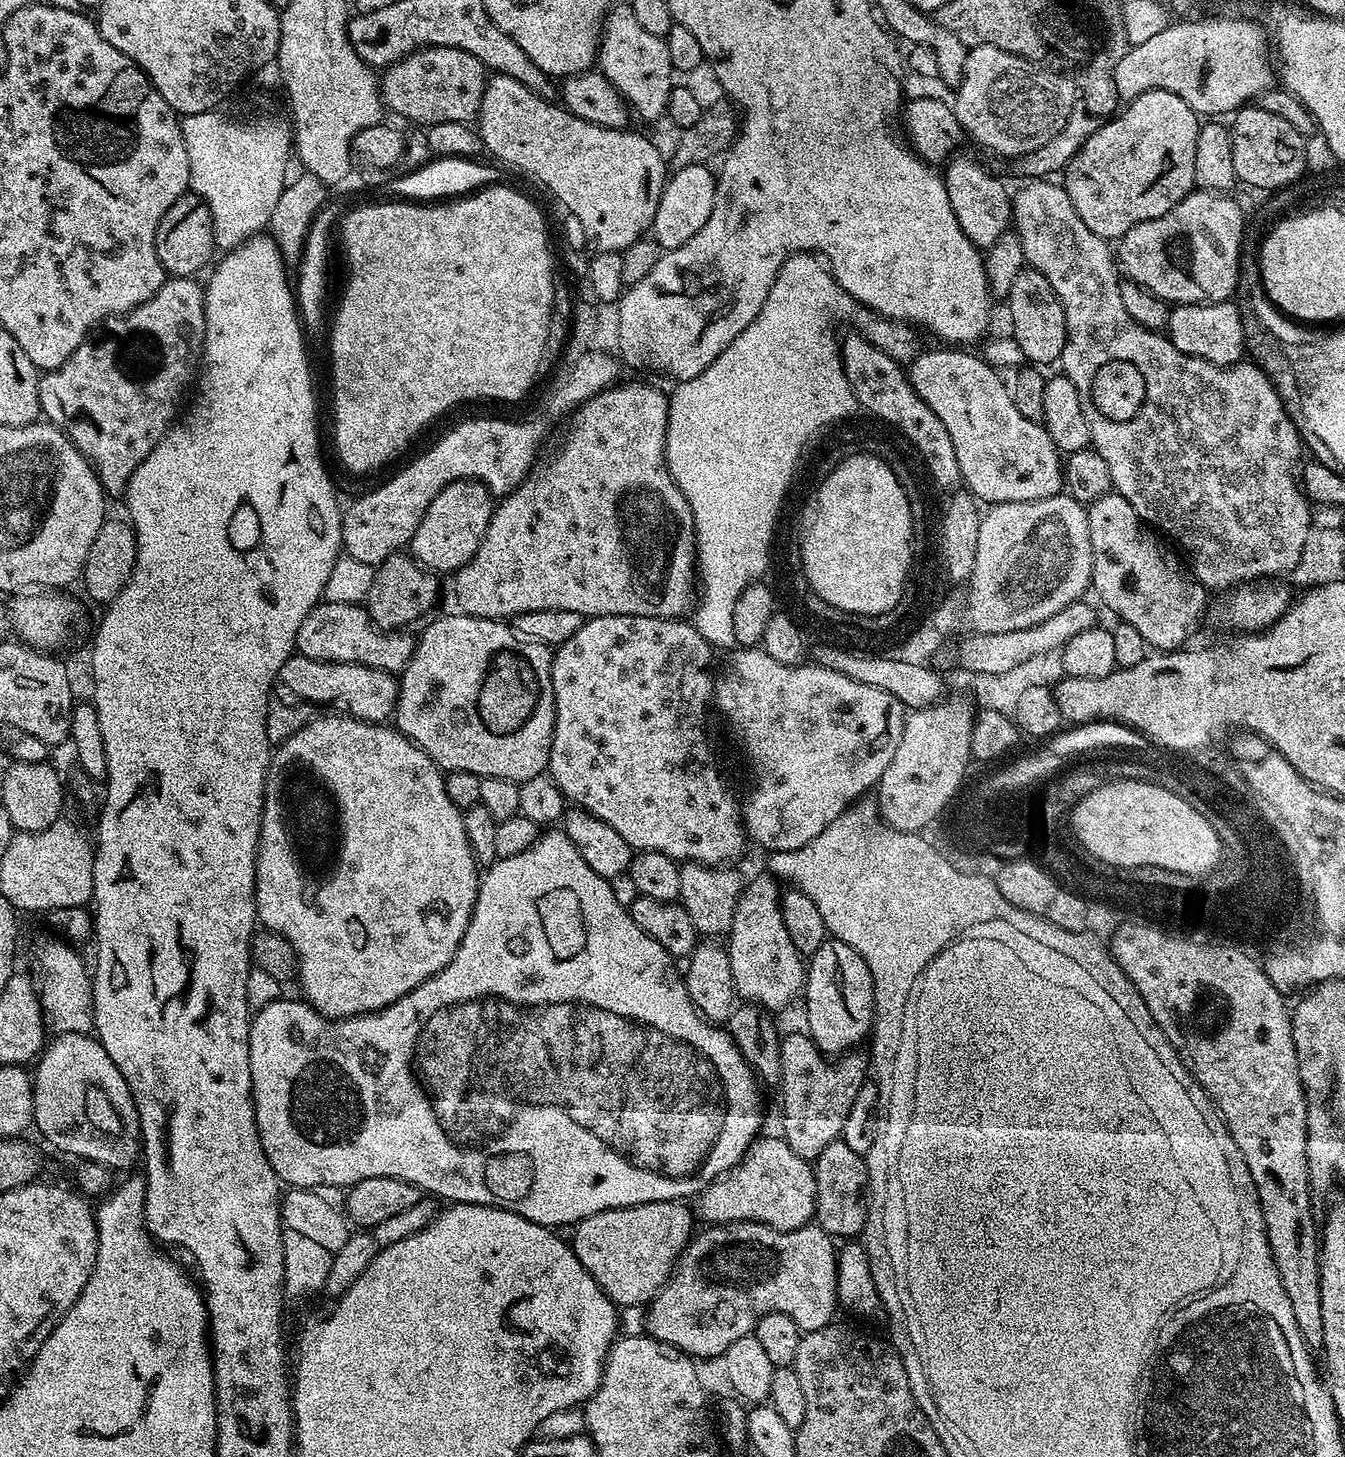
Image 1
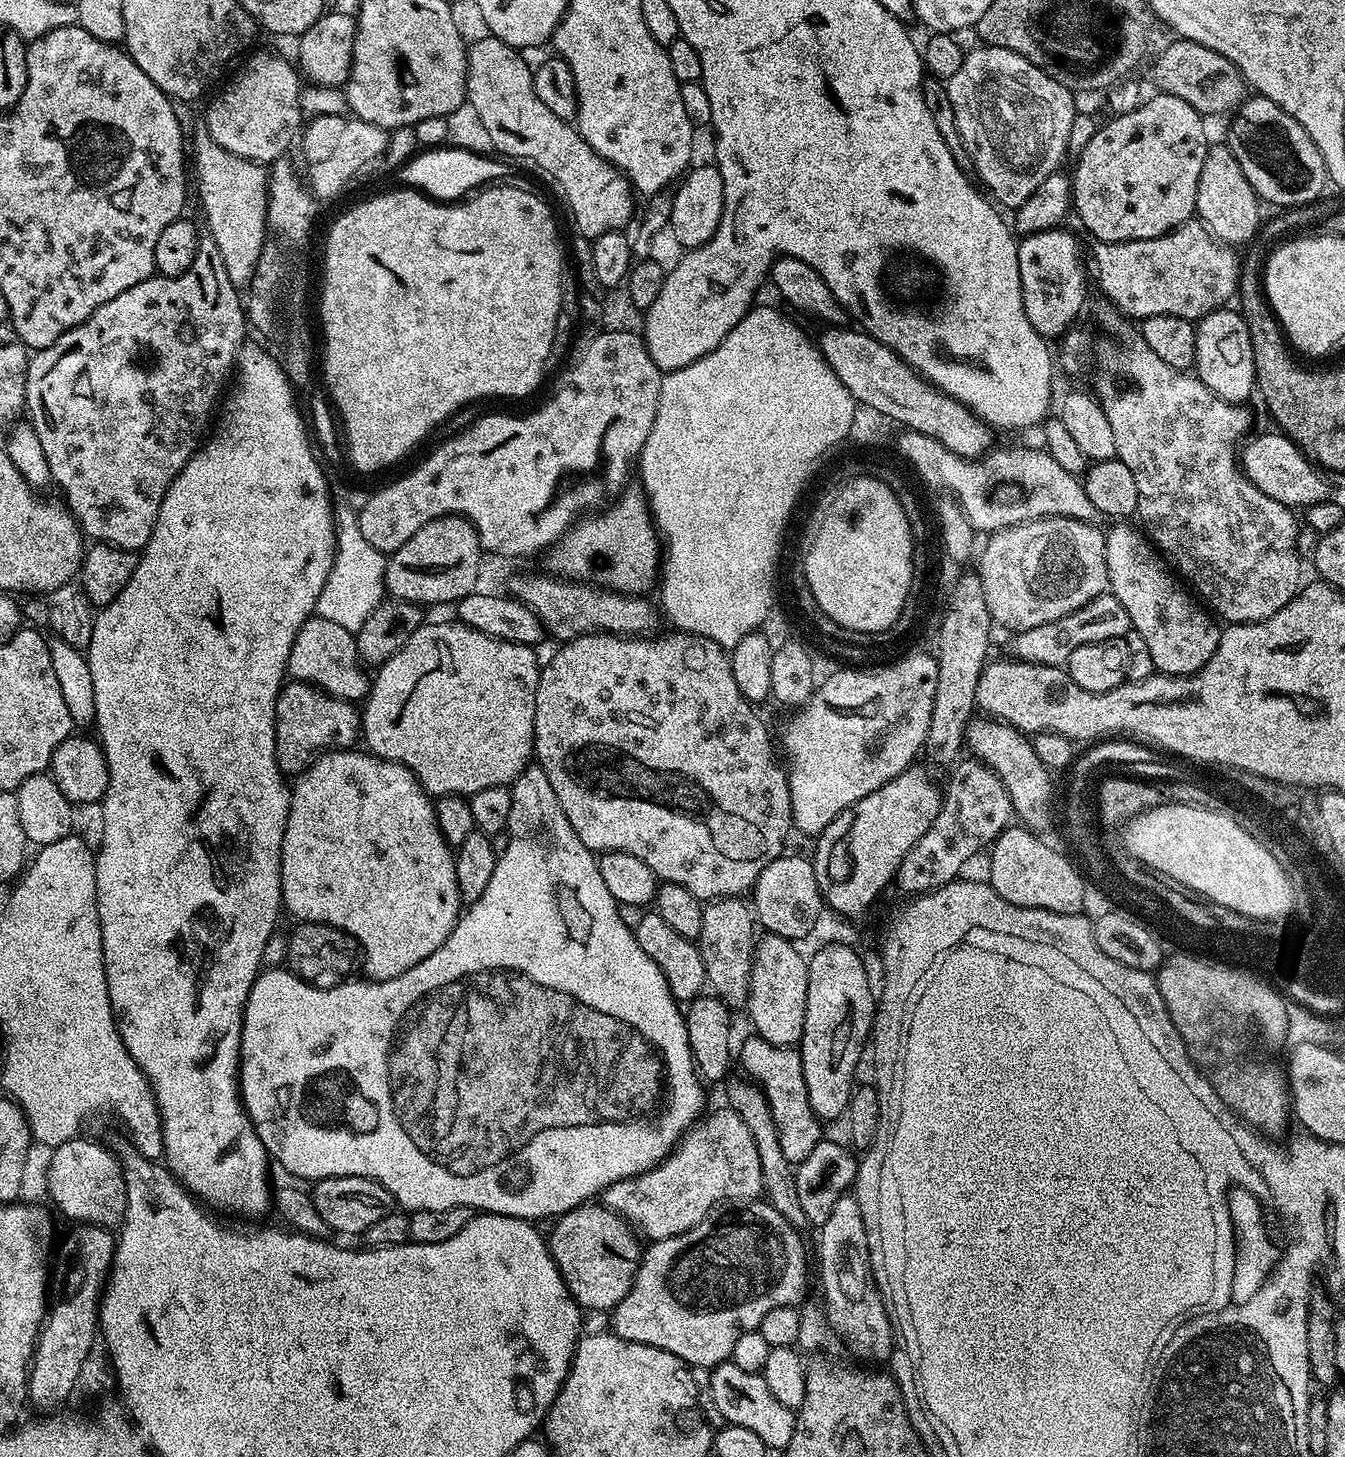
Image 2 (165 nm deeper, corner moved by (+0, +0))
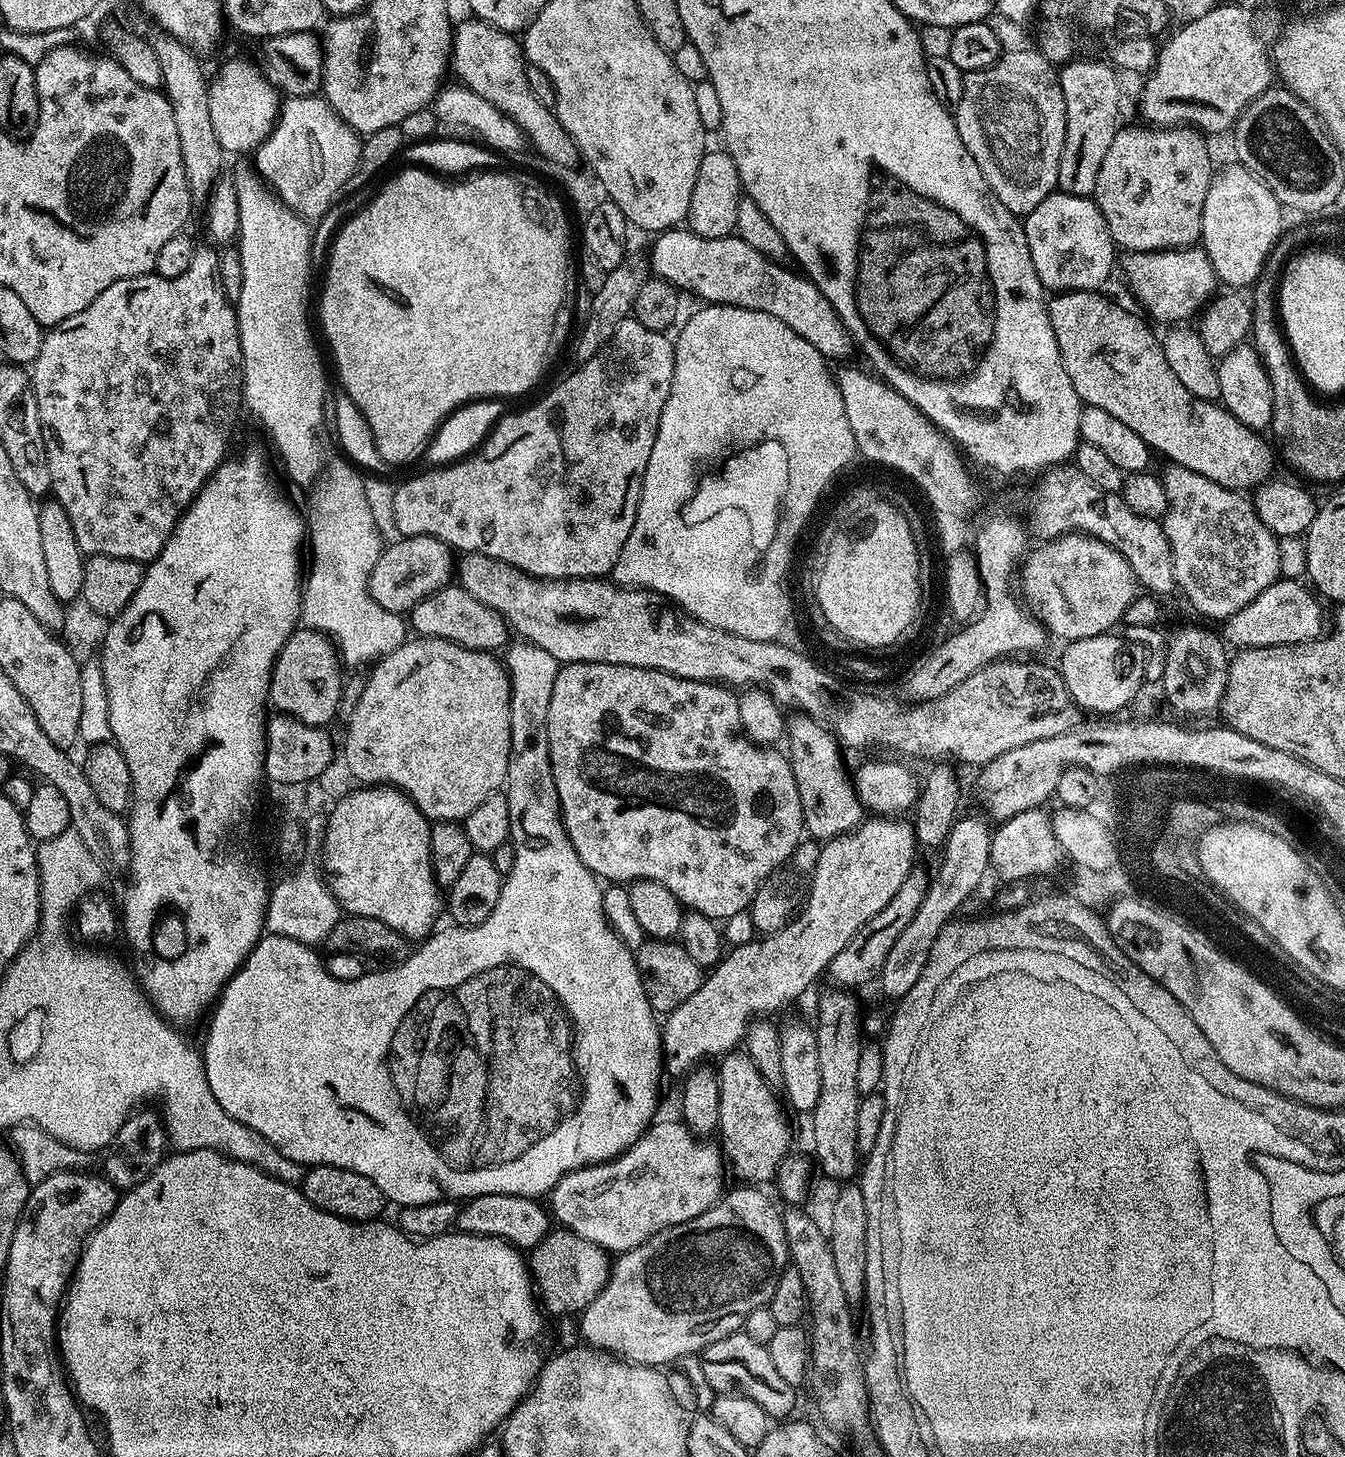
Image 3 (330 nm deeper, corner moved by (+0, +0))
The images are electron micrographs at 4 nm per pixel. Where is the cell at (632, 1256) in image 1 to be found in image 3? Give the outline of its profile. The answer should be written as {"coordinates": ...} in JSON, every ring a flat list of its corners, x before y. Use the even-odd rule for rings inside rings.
{"coordinates":[[567,1230,549,1231,542,1243,527,1253,526,1263,543,1311,553,1312,556,1318,583,1312,604,1288,610,1271,609,1253]]}

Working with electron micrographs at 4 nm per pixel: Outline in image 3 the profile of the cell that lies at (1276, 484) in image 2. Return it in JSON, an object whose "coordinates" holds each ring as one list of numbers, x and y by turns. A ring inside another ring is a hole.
{"coordinates":[[1099,291,1061,292,1047,301,1050,326,1058,342,1058,354,1062,358,1066,378,1070,378,1070,386,1074,386,1078,398,1087,407,1106,410,1106,414,1130,426,1130,430,1134,430,1134,434,1146,442,1149,450,1161,452,1165,461,1210,478,1210,482,1218,486,1252,490,1265,483,1269,479,1268,452,1256,437,1259,435,1235,420,1227,408,1191,396,1186,386,1174,378,1158,343,1158,336,1156,340,1155,334,1134,313,1119,308,1114,301,1100,295,1104,294]]}

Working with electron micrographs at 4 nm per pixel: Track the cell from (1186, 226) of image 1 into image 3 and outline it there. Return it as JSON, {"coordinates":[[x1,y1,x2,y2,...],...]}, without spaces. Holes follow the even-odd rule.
{"coordinates":[[1189,246,1166,252,1130,252,1123,257,1124,276,1136,300,1160,324,1176,326,1195,317,1213,299,1218,281,1203,247]]}

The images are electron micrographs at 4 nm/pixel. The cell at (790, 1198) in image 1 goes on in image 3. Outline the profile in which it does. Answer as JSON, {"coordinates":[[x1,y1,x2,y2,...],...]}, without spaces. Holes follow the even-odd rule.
{"coordinates":[[673,1118,673,1120,664,1120,661,1124,659,1124,659,1122,653,1123,644,1131,644,1135,638,1138,638,1142,634,1142,630,1145,621,1156,616,1156,613,1160,606,1160,602,1164,588,1164,585,1168,575,1168,573,1172,566,1173,564,1177,552,1187,550,1193,550,1201,552,1200,552,1204,550,1203,551,1215,554,1217,555,1223,556,1220,560,1223,557,1225,563,1226,567,1231,572,1232,576,1236,586,1238,586,1242,594,1242,609,1254,629,1252,634,1246,642,1246,642,1242,646,1242,654,1234,658,1234,670,1226,678,1226,679,1224,685,1224,694,1218,698,1218,698,1214,702,1214,707,1208,711,1208,712,1205,720,1199,726,1188,726,1185,724,1185,726,1160,717,1145,715,1148,714,1145,708,1143,712,1142,704,1138,693,1136,692,1131,679,1119]]}

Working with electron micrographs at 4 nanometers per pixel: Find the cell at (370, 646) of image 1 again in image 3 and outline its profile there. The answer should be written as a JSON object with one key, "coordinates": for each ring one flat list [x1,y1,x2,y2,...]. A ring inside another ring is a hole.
{"coordinates":[[297,627,276,655,270,678,268,699,281,716,292,716,311,728,324,728,336,720,342,687,342,661,327,636,312,628]]}

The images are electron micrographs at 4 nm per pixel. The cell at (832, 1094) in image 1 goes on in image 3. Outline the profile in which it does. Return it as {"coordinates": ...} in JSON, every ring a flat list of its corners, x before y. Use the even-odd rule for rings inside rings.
{"coordinates":[[737,1050,735,1052,727,1053,719,1061,718,1064,718,1075,720,1078,720,1126,718,1129,718,1136,721,1136,724,1139,724,1144,722,1143,722,1152,723,1155,726,1157,727,1163,730,1165,730,1172,737,1176,737,1181,743,1182,745,1185,748,1186,764,1186,764,1183,771,1181,773,1177,776,1175,776,1167,778,1167,781,1162,784,1161,785,1156,789,1155,790,1148,788,1148,788,1142,790,1140,790,1136,788,1134,788,1120,784,1117,785,1109,782,1107,780,1109,780,1104,776,1101,776,1096,773,1089,769,1086,767,1082,764,1081,764,1075,758,1071,755,1066,752,1064,752,1059,747,1056,743,1051]]}

